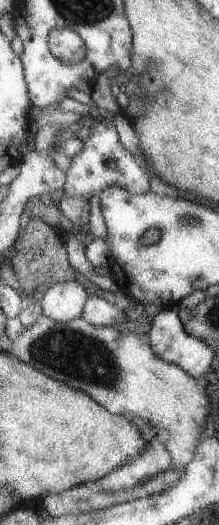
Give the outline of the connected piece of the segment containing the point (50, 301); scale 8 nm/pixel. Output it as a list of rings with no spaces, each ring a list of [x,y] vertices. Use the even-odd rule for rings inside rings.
[[[77,281],[57,282],[40,301],[45,317],[68,322],[82,317],[88,300],[87,291]]]

